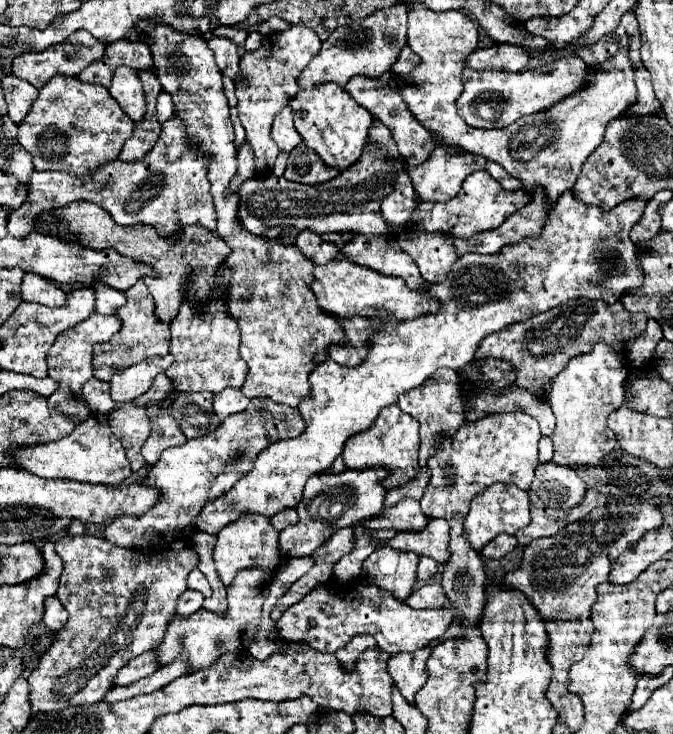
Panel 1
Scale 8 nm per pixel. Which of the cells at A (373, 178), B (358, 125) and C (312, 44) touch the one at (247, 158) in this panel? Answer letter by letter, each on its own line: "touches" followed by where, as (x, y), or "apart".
A: touches (248, 179)
B: apart
C: touches (253, 155)

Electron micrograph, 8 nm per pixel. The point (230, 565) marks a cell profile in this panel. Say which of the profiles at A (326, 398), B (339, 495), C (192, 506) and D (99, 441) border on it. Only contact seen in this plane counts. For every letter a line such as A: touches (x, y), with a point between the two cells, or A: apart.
A: touches (241, 517)
B: touches (279, 546)
C: apart
D: apart

